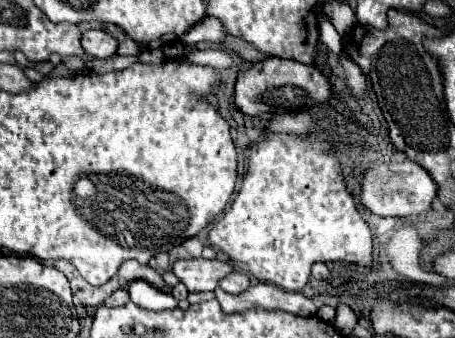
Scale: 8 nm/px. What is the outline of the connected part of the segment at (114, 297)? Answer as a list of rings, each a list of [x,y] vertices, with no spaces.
[[[121,288],[121,290],[115,290],[103,304],[105,304],[107,308],[115,308],[115,306],[123,306],[127,300],[129,300],[129,294],[127,294],[125,288]]]

